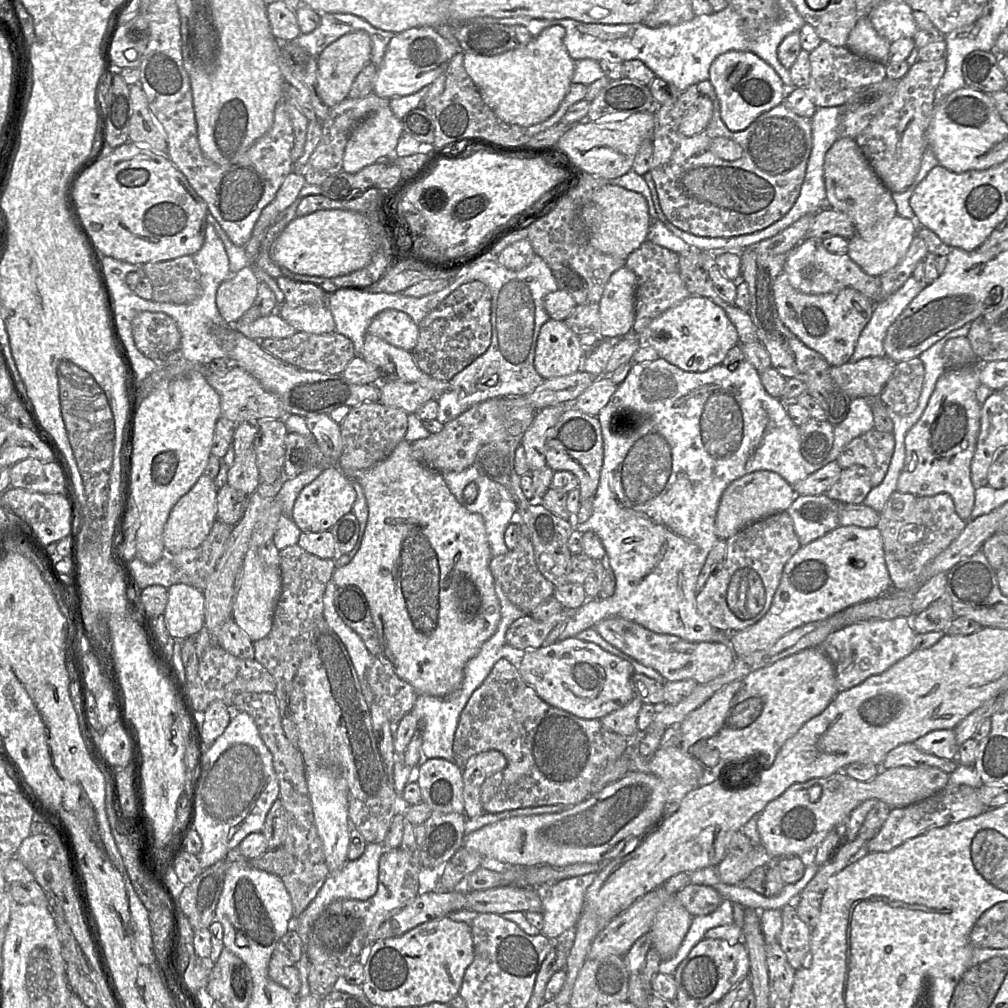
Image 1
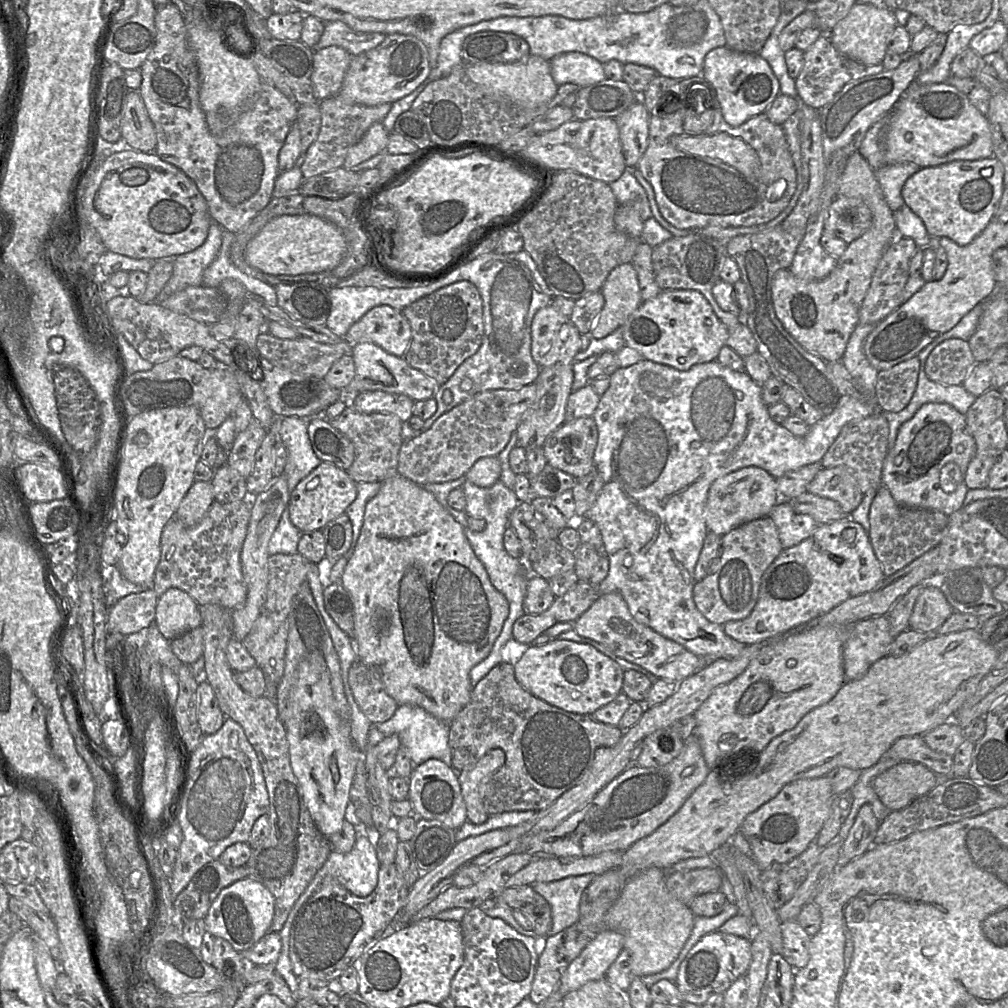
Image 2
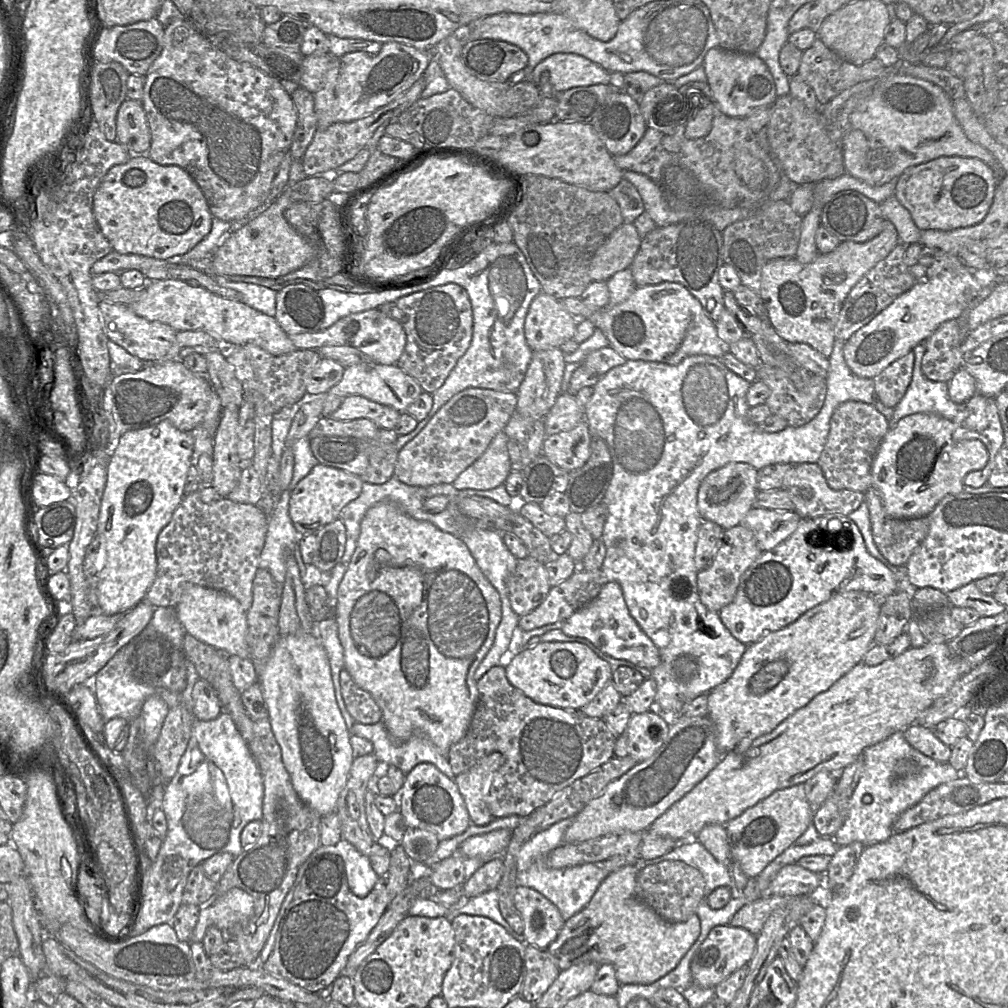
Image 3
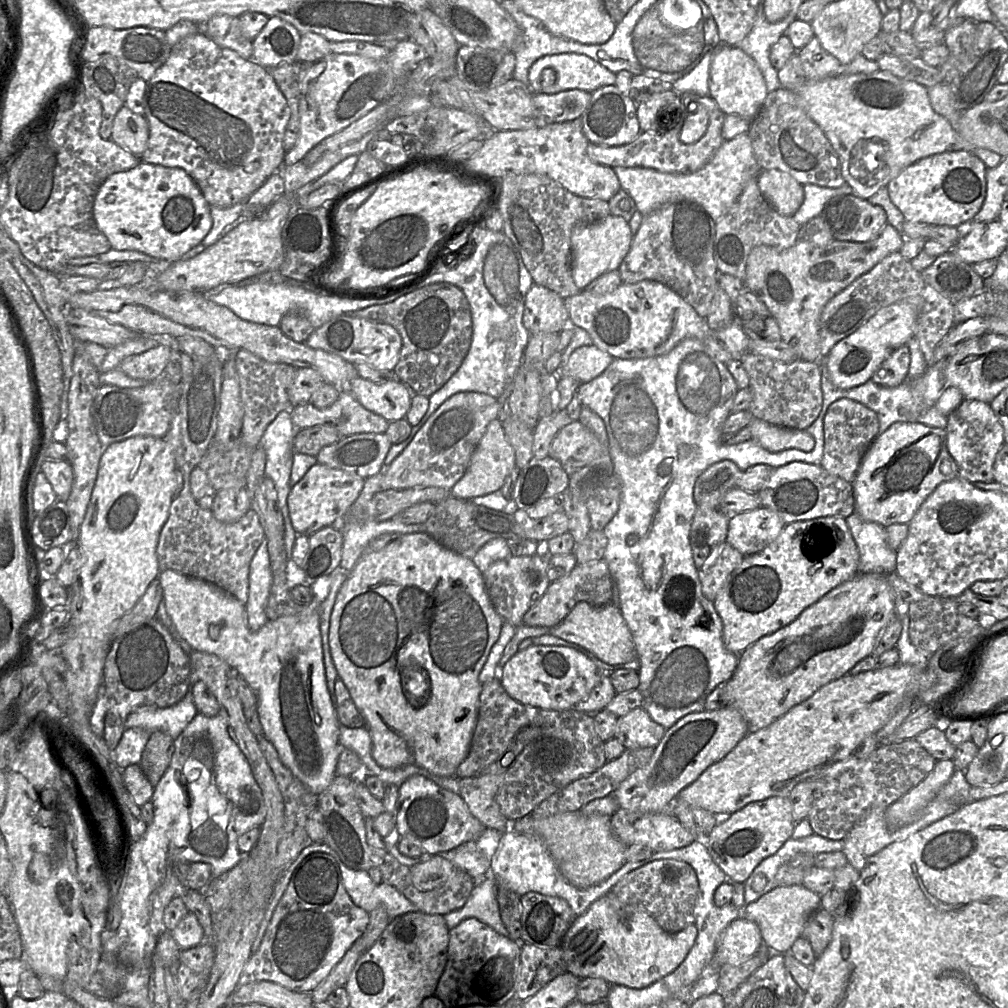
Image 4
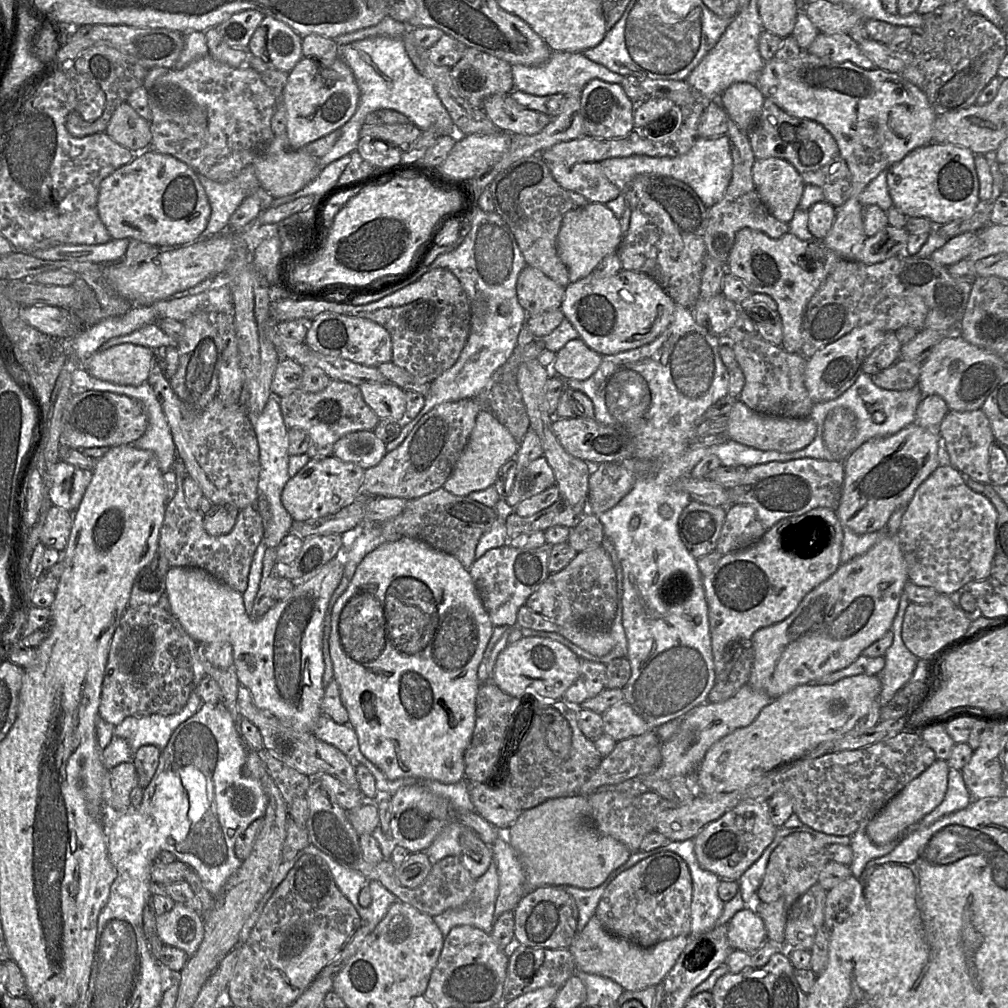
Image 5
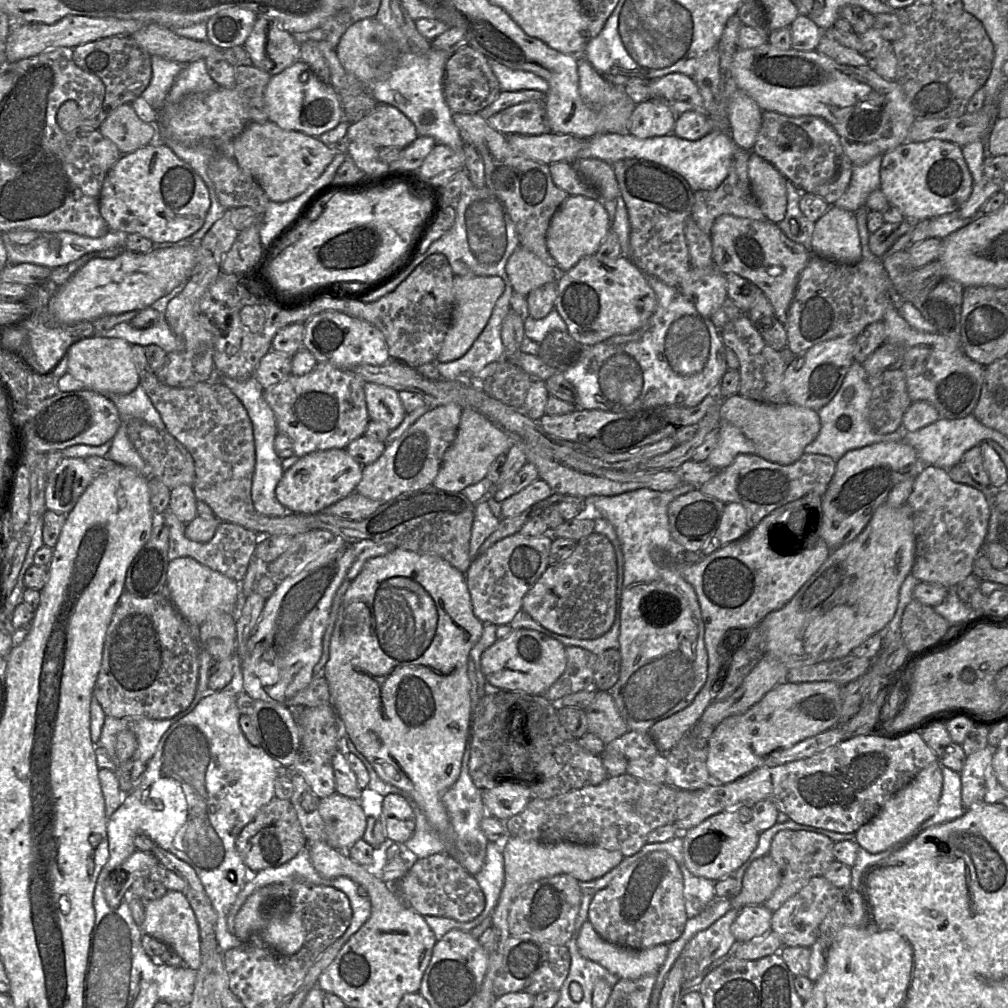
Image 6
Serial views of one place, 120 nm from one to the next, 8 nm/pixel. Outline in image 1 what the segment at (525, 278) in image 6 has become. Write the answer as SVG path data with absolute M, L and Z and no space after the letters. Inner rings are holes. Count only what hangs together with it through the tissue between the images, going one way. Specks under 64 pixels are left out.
M550 318L543 324L537 339L534 365L544 378L574 374L585 359L580 338L564 321Z

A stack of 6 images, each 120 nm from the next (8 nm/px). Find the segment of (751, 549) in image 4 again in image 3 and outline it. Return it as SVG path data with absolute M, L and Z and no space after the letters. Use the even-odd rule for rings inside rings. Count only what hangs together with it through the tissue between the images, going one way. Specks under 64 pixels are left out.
M753 507L739 525L748 527L754 533L758 548L764 552L786 540L801 520L795 511Z

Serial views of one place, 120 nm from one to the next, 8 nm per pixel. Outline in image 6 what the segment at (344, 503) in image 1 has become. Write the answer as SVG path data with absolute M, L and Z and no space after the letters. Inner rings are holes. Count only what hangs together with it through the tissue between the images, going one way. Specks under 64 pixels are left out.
M332 448L302 456L283 473L275 490L277 500L295 514L314 514L355 492L363 466L345 449Z

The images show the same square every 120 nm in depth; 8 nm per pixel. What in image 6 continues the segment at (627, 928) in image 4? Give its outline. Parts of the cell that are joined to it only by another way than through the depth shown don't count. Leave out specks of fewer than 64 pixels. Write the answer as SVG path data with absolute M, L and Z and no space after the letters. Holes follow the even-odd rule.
M588 920L581 927L577 947L584 958L601 965L619 979L657 974L669 950L668 944L642 950L614 945L602 939Z

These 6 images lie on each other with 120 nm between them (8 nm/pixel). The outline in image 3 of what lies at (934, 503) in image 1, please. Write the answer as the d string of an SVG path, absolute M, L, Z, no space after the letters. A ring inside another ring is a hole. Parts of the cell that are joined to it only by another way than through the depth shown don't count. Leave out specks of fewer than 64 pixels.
M874 488L865 493L865 500L870 513L873 540L878 550L892 567L905 566L928 534L928 517L890 517L885 511L879 492Z

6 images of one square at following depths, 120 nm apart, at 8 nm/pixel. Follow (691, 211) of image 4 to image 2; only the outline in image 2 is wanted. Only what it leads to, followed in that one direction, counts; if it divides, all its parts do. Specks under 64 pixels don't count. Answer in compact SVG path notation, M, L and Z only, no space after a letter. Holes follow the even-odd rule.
M690 234L671 239L653 247L652 264L655 280L661 290L687 289L699 291L707 299L719 320L730 330L734 330L743 317L721 309L713 296L713 286L721 279L720 270L726 258L726 244L703 234Z

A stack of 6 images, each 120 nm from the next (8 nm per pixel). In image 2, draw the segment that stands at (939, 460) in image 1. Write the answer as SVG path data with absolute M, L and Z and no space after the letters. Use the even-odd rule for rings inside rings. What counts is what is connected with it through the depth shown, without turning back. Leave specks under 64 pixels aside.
M925 403L911 419L899 427L895 444L884 459L881 483L902 506L937 510L949 516L965 505L968 491L965 476L975 453L976 443L968 430L965 415L946 403Z

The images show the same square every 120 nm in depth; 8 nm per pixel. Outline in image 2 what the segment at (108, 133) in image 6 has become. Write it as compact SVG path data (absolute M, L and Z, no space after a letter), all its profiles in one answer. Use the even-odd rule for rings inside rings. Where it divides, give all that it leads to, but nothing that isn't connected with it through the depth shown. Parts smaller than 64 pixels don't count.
M130 90L121 120L121 137L133 148L143 153L155 153L156 133L139 91Z

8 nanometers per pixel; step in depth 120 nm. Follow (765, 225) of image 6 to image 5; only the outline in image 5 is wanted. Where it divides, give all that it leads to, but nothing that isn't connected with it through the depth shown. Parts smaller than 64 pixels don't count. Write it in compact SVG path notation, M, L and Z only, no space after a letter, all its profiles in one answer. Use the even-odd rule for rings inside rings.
M742 228L736 234L726 273L742 279L751 293L767 294L776 302L783 324L781 346L789 353L800 354L803 344L802 323L807 305L841 259L816 239L801 240L790 232L779 238L771 238L763 232Z

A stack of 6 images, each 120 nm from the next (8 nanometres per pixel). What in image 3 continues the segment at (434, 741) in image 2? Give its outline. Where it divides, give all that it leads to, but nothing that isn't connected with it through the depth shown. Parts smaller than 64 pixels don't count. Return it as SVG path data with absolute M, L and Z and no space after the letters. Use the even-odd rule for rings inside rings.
M382 721L375 724L355 722L349 729L351 735L370 741L377 760L389 766L396 766L407 775L417 764L430 763L444 775L455 781L447 755L442 754L428 739L413 736L399 742L392 739Z

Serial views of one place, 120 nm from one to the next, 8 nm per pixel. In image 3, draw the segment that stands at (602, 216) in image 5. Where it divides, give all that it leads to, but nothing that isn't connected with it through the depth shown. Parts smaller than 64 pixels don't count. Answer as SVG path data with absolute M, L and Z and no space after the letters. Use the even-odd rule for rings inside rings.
M623 223L600 245L592 257L589 276L592 282L607 281L632 264L641 239L631 223Z

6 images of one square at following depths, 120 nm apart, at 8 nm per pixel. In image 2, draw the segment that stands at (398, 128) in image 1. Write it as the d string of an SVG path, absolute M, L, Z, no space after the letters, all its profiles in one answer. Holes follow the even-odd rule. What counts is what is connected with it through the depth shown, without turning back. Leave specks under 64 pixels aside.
M382 122L372 124L362 138L351 147L343 167L351 170L373 156L387 152L389 136L390 133L385 129Z

